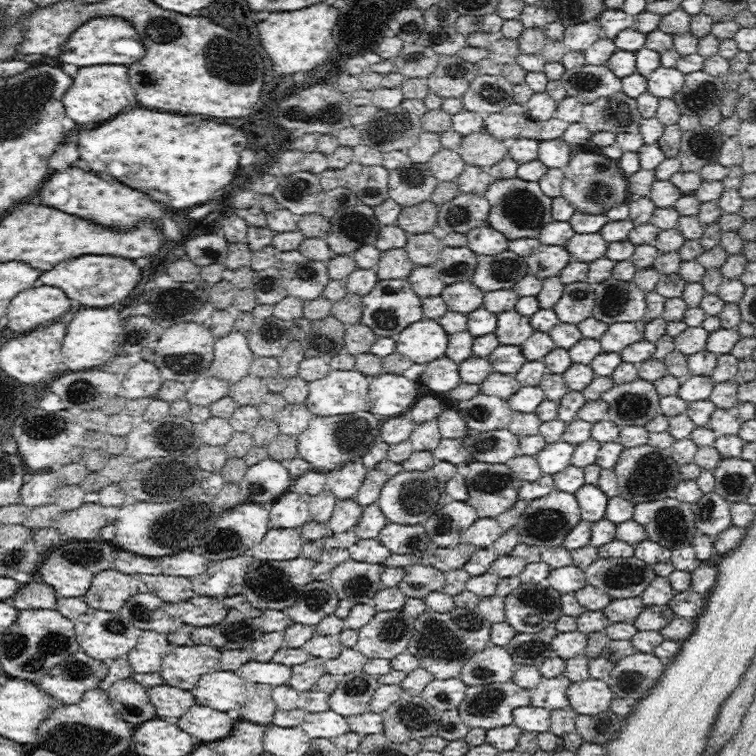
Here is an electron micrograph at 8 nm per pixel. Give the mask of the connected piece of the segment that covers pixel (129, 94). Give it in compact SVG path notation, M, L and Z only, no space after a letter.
M84 66L73 78L74 84L64 94L65 115L78 124L104 122L128 106L136 106L134 88L128 82L126 66Z

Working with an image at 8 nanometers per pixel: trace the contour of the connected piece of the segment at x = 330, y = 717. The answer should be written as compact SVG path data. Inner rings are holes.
M332 709L306 713L300 725L312 740L315 738L335 739L350 731L350 725L345 716Z

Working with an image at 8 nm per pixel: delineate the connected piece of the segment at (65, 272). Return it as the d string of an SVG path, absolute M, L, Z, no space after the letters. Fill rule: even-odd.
M80 256L74 260L60 262L56 268L44 272L40 276L42 284L58 286L66 292L70 300L78 300L84 306L110 306L122 298L126 298L132 288L140 280L140 268L132 264L132 260L126 258L114 258L114 256Z

